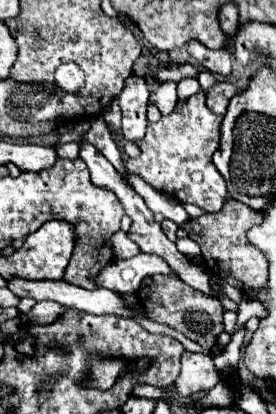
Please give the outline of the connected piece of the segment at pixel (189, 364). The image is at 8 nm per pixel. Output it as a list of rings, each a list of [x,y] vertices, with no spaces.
[[[185,351],[185,355],[181,357],[181,373],[175,379],[175,387],[177,393],[187,397],[191,393],[199,393],[199,391],[209,391],[213,389],[219,381],[227,381],[229,385],[235,385],[237,379],[227,379],[223,377],[215,367],[213,367],[213,359],[203,355],[203,353],[191,353]]]

